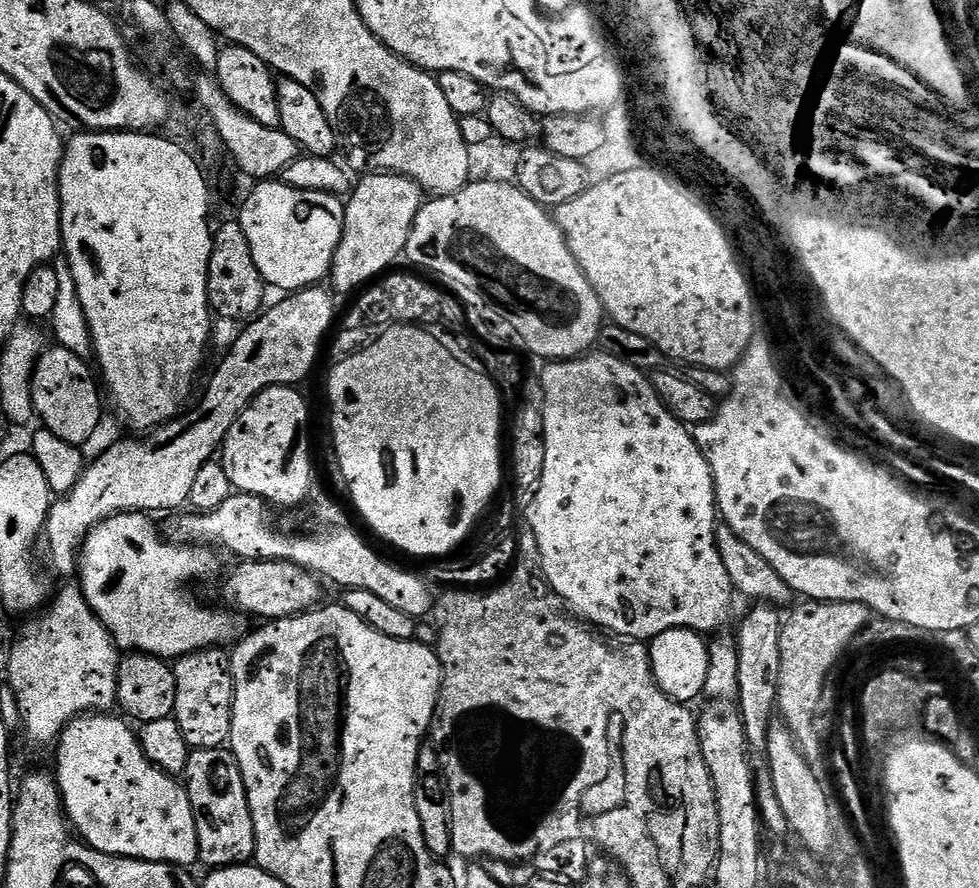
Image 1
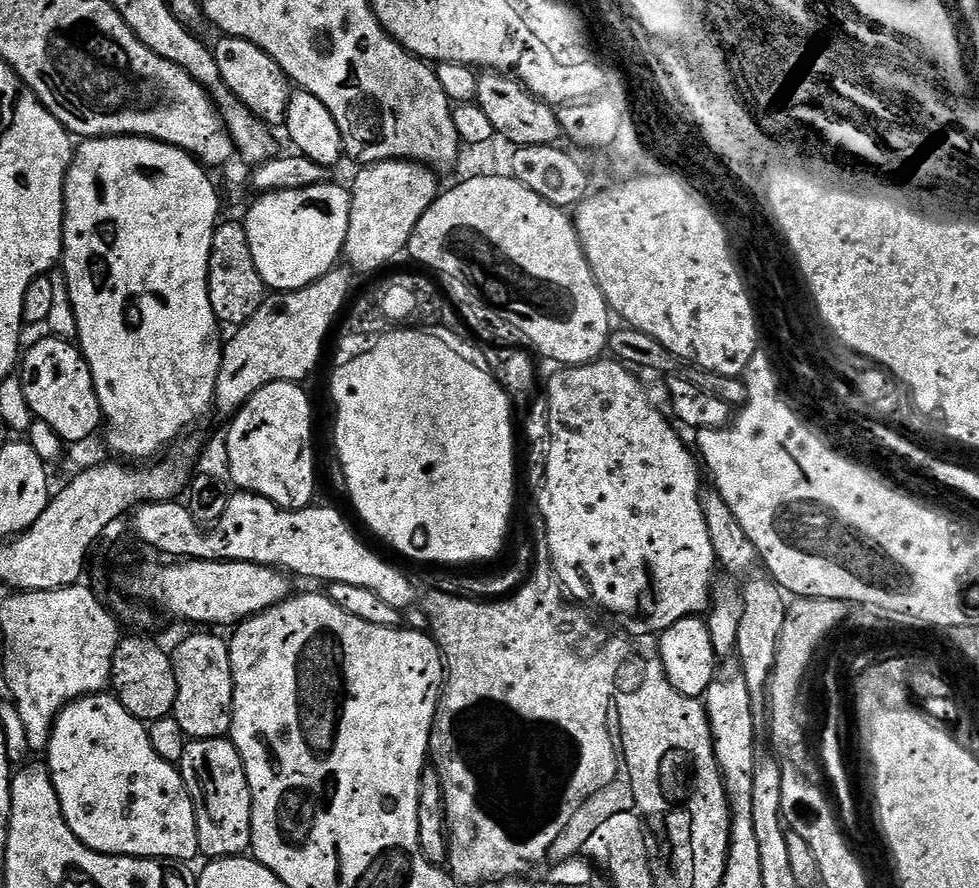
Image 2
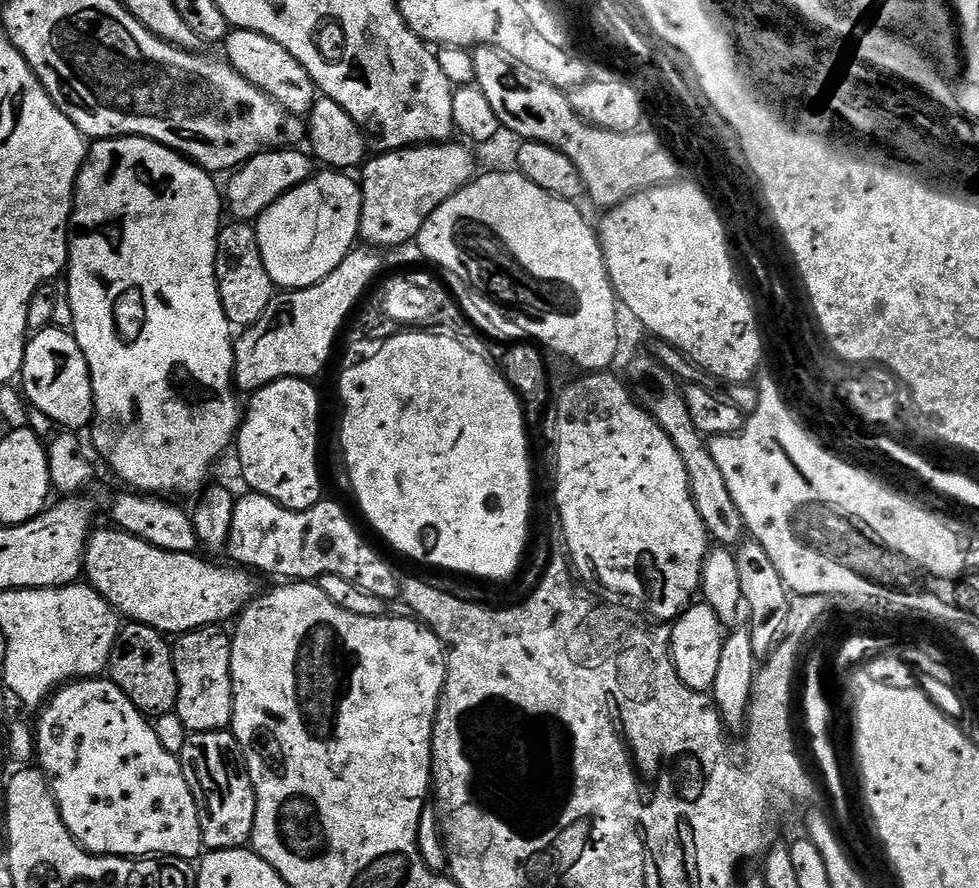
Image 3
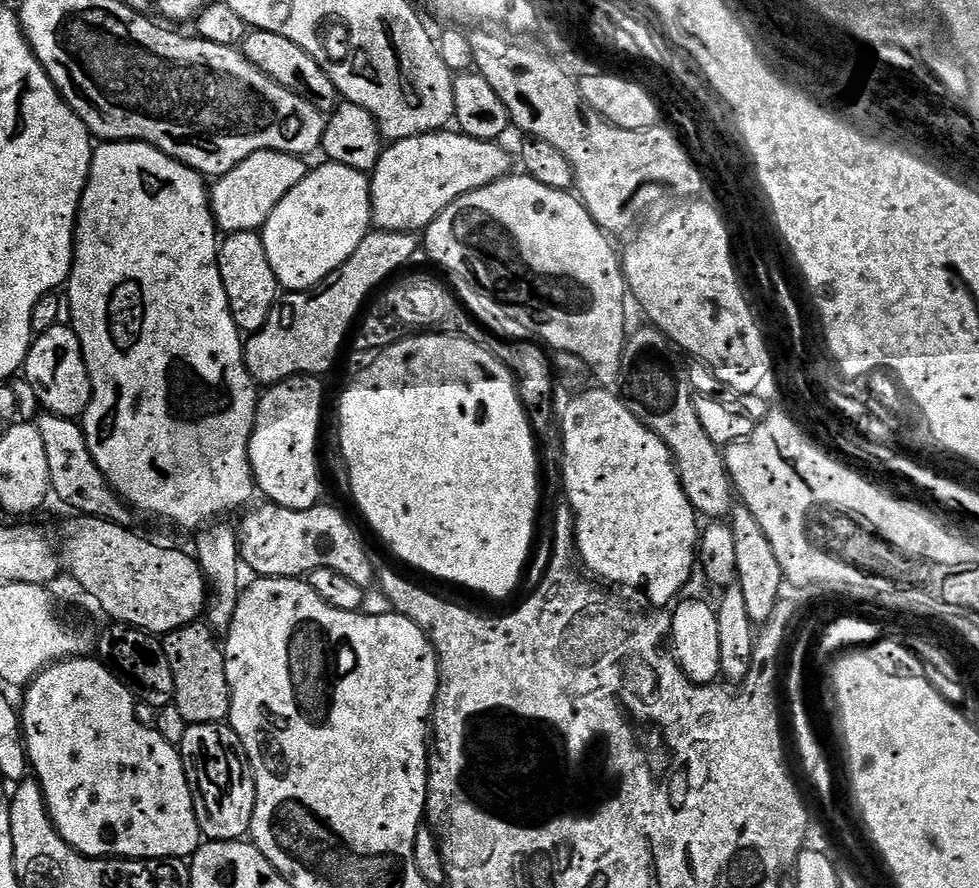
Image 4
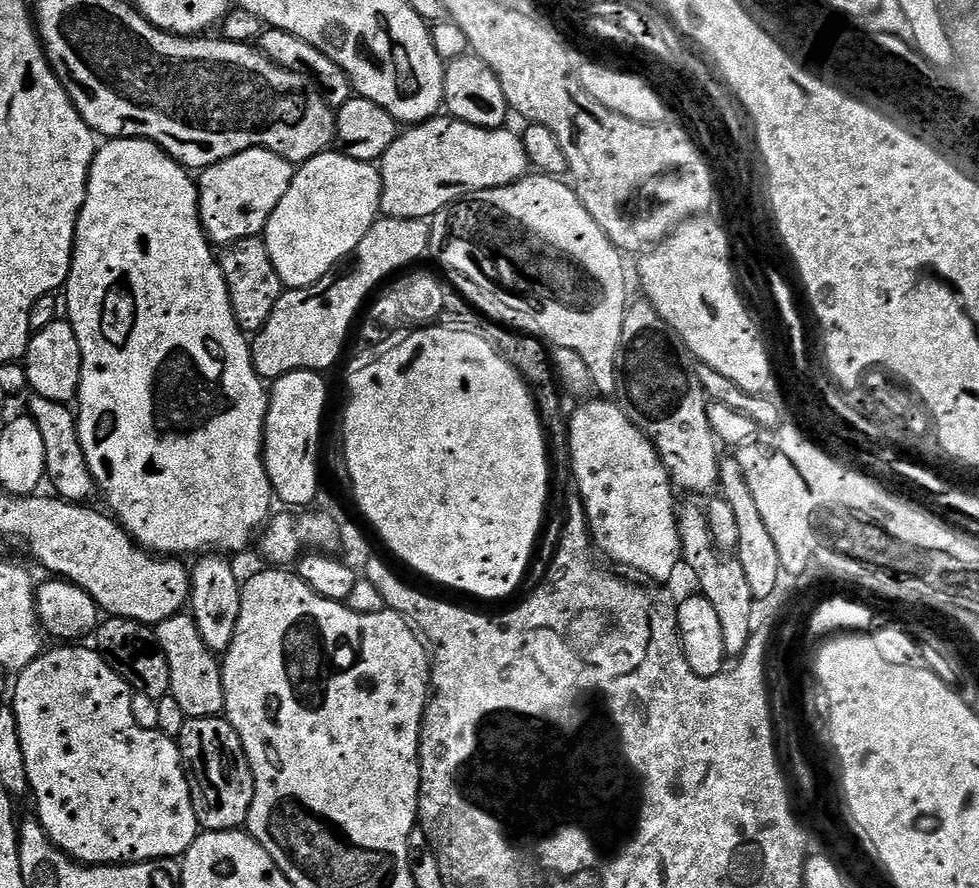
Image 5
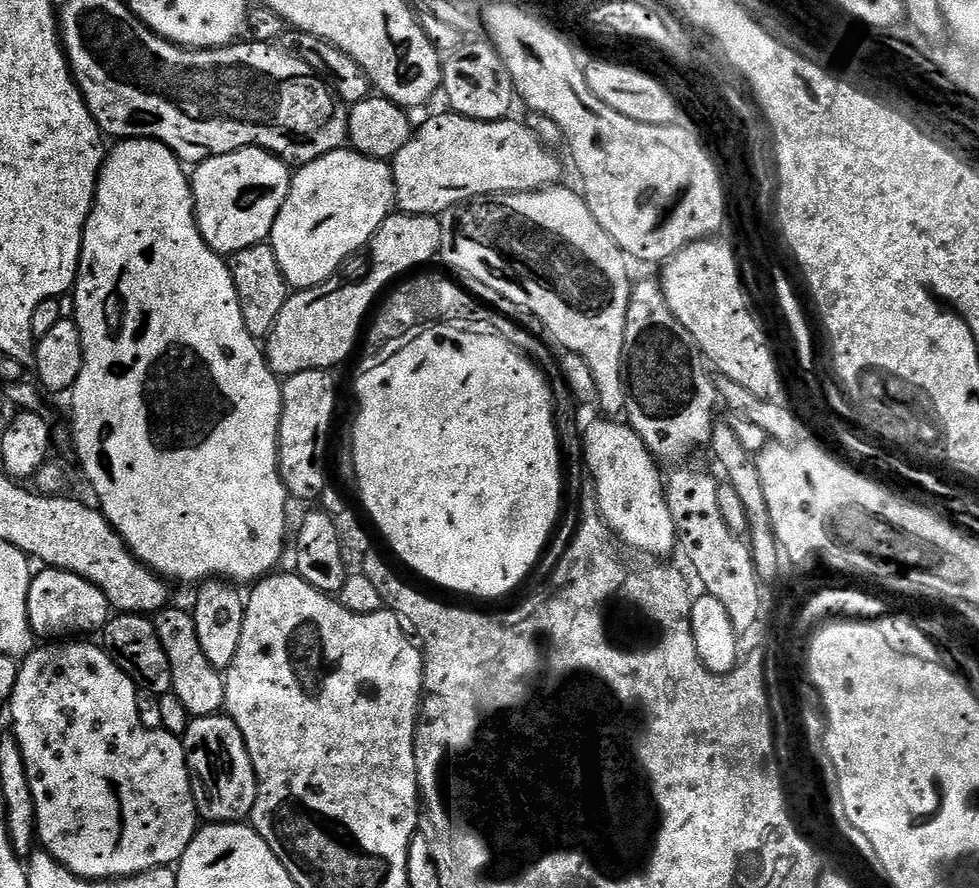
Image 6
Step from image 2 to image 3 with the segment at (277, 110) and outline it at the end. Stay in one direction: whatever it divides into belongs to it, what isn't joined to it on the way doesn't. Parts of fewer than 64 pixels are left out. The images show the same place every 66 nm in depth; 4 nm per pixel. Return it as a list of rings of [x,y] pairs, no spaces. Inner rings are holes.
[[[237,28],[229,31],[222,41],[223,59],[242,78],[246,78],[255,88],[262,89],[272,100],[277,100],[281,108],[288,109],[293,114],[304,114],[311,109],[318,96],[316,84],[306,74],[306,70],[290,54],[290,50],[278,46],[274,38],[266,38],[266,34],[258,34],[254,30]]]

